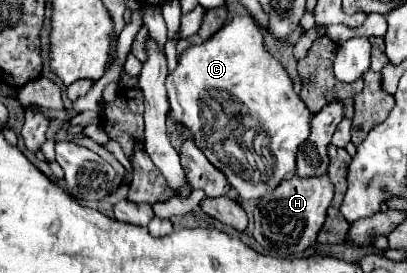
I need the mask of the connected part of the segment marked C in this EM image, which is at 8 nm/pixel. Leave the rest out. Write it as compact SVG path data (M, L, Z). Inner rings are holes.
M235 17L223 29L219 29L211 39L203 41L201 45L191 45L187 47L179 57L177 57L177 67L175 71L169 73L167 77L167 95L169 95L169 119L175 123L183 123L191 135L195 145L205 153L205 157L227 177L227 181L235 187L235 191L241 195L241 199L255 199L263 197L271 189L275 189L287 175L293 175L297 171L295 165L295 155L299 145L309 137L309 127L311 127L311 111L303 101L295 95L293 91L293 81L287 75L287 71L281 67L279 61L275 61L265 49L263 49L263 37L259 27L251 17ZM211 91L227 91L237 103L241 103L247 111L249 117L259 121L259 131L253 139L251 147L245 147L247 151L227 151L227 135L225 129L215 123L215 127L209 127L211 131L205 131L203 127L203 97Z

